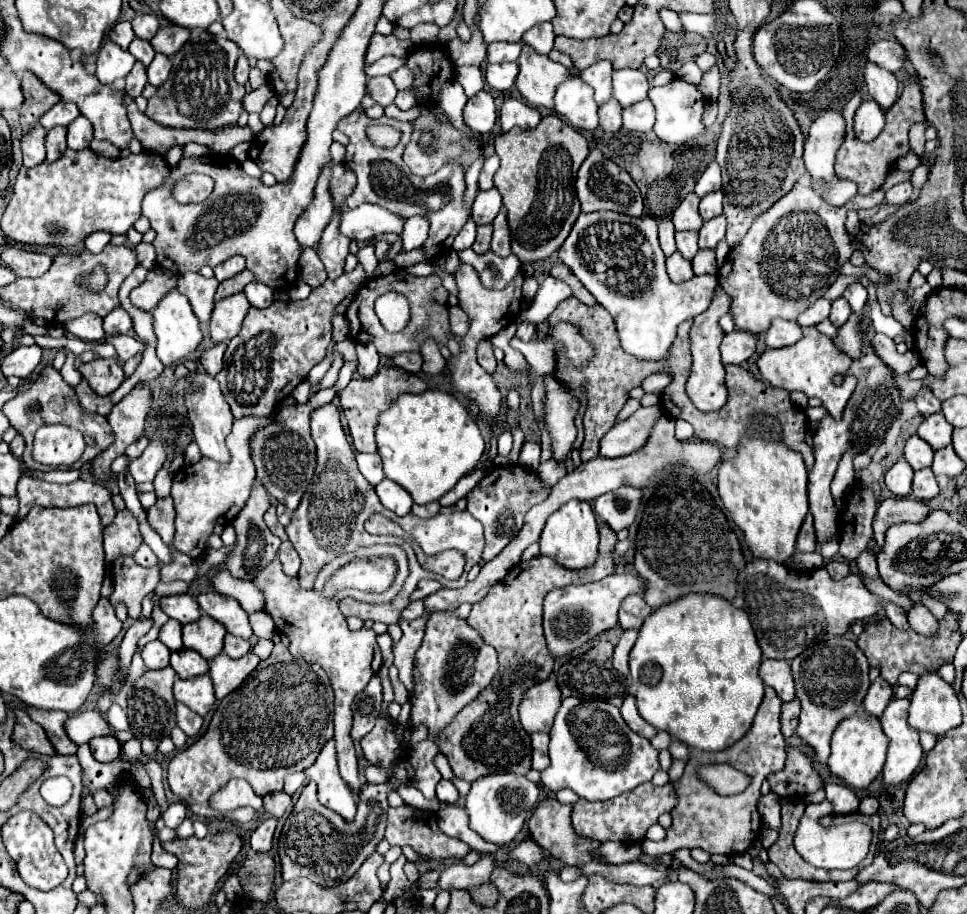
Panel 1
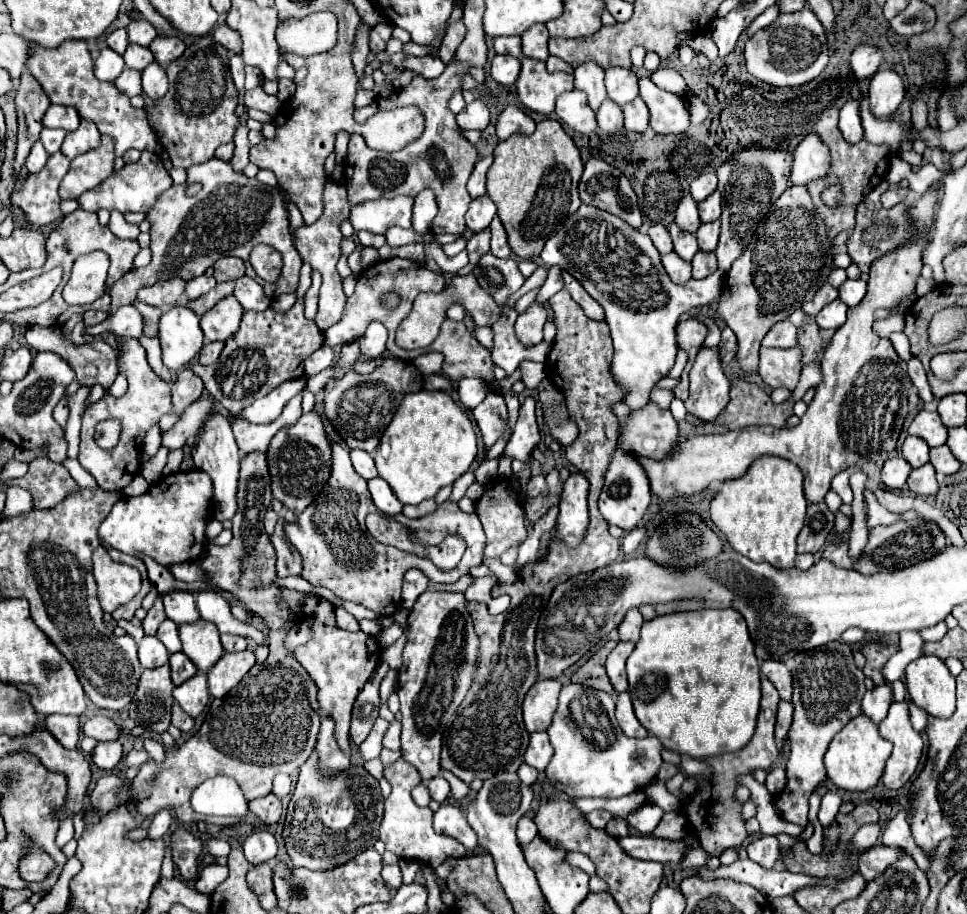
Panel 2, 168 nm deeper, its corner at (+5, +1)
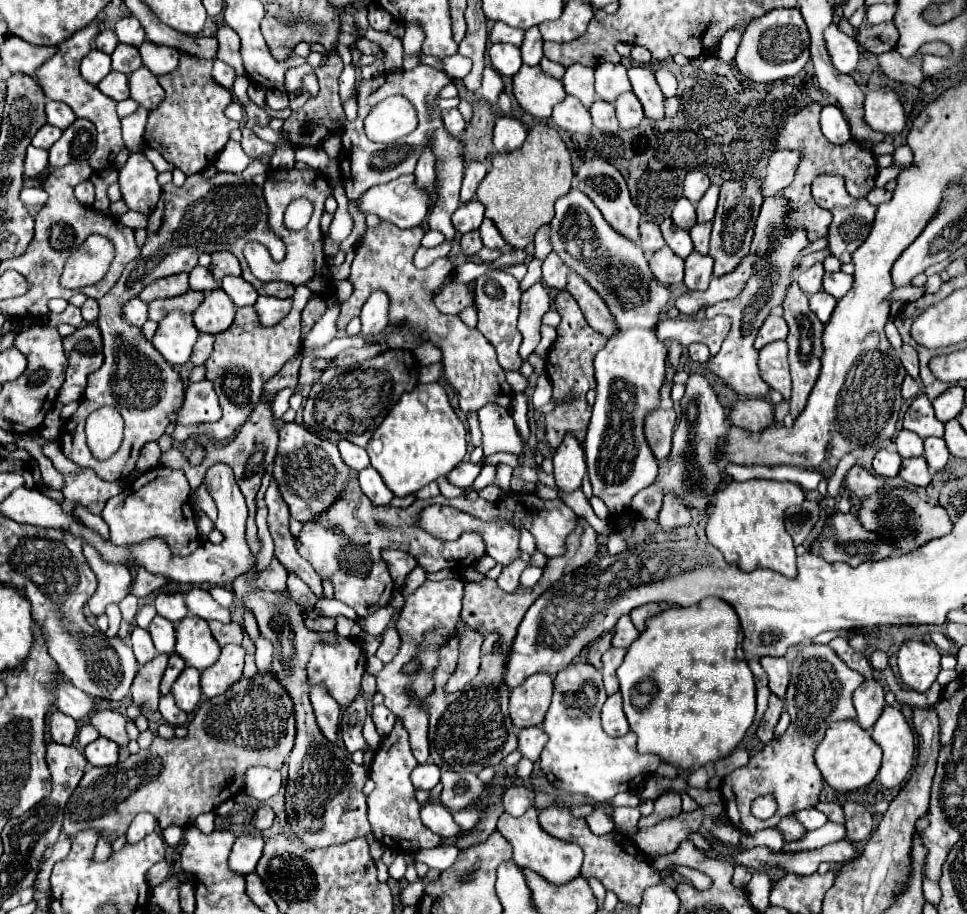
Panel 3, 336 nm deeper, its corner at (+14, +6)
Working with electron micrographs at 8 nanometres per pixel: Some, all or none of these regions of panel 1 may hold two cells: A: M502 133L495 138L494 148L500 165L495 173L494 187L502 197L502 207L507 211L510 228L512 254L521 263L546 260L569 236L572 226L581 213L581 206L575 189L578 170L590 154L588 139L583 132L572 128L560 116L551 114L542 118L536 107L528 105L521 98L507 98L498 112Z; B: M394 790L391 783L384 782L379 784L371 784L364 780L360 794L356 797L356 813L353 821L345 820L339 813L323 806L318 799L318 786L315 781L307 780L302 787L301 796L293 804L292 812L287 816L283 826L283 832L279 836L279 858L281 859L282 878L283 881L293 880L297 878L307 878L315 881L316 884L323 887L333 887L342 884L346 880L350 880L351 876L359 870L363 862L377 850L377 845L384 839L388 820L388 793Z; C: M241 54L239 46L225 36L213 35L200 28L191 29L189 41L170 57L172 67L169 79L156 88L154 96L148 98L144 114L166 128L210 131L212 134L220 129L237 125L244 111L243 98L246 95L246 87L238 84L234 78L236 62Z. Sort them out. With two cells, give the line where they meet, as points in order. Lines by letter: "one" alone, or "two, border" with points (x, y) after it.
A: two, border (542, 119), (529, 129), (520, 129), (515, 126), (503, 132)
B: one
C: one

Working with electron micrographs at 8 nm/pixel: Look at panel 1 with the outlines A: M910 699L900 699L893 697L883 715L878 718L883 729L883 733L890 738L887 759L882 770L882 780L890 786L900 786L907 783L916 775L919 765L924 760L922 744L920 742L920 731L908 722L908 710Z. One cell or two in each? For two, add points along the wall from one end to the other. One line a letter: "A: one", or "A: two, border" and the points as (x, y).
A: one

